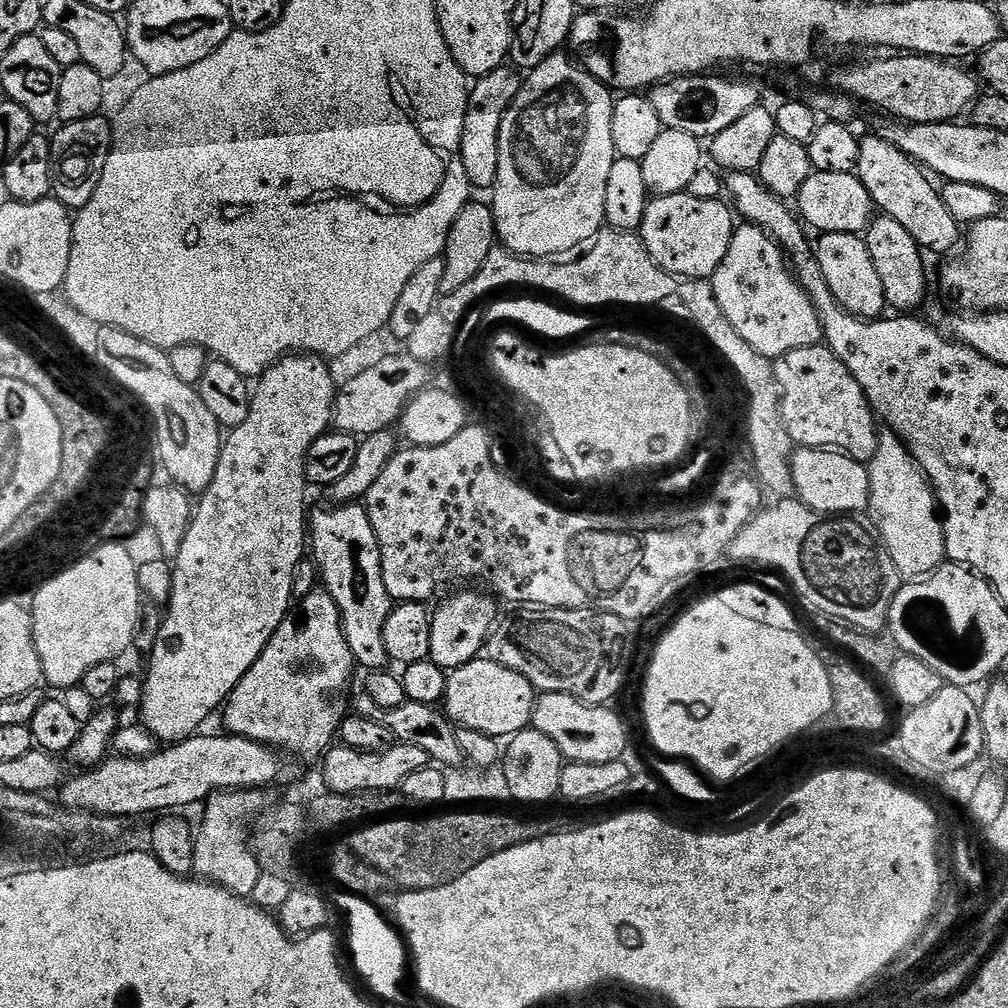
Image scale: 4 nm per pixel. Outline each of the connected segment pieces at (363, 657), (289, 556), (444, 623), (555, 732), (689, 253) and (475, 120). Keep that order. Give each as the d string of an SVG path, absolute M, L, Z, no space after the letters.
M359 503L327 507L310 516L310 552L318 565L323 591L331 594L338 606L353 661L364 670L387 669L390 661L386 642L382 642L382 630L394 602L386 590L386 582L382 582L382 558L368 509Z
M289 354L283 356L276 363L271 364L267 370L255 381L252 401L250 402L250 414L246 414L246 422L242 426L231 429L223 437L218 458L218 470L214 470L214 482L211 488L205 490L195 505L192 521L188 523L186 538L182 538L182 546L175 554L174 563L171 565L173 572L172 597L166 605L168 617L159 621L159 632L151 641L152 657L148 660L148 673L142 676L143 692L138 705L139 723L155 736L157 741L165 745L178 744L181 740L197 735L200 728L212 716L212 711L219 709L227 701L229 694L242 682L242 678L258 662L262 650L270 642L274 630L289 615L293 607L292 587L294 586L294 574L298 570L300 561L306 556L306 512L304 516L304 488L306 489L306 477L304 467L310 446L319 436L325 435L333 423L333 408L336 402L338 381L332 377L328 369L329 361L311 354Z
M460 590L449 596L452 597L449 600L441 599L441 604L434 608L430 630L430 658L445 670L460 668L477 659L485 651L488 637L498 620L497 601L483 591Z
M542 692L537 695L536 705L532 711L531 727L538 729L546 738L558 746L558 750L564 756L565 761L577 764L578 762L614 762L625 755L628 748L628 732L620 721L616 712L611 712L611 707L585 704L570 694L561 692Z
M686 190L669 196L652 196L638 233L650 258L663 272L685 280L708 280L722 266L734 231L734 212L723 199L694 198Z
M501 66L490 74L479 77L468 93L466 122L462 126L462 166L466 166L466 178L470 178L473 189L491 190L498 178L498 138L502 130L502 118L506 110L518 98L522 87L522 76L515 67Z

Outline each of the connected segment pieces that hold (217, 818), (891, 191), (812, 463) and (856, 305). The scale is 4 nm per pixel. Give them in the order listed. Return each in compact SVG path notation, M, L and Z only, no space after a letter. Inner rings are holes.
M225 790L213 792L204 808L204 821L195 833L194 872L221 888L229 888L237 896L251 897L260 878L258 862L250 850L249 828L265 811L265 793L260 790Z
M879 134L868 137L865 135L860 141L855 173L862 186L866 186L873 205L883 215L894 218L894 222L899 222L901 226L906 226L914 242L918 242L918 246L925 253L937 252L944 256L947 252L955 253L961 247L962 225L956 221L954 214L950 214L950 210L946 210L943 195L927 180L929 177L925 169L911 160L905 152L898 150L898 146L886 142Z
M797 447L792 453L792 477L800 503L816 512L834 516L860 514L868 507L870 478L861 461L844 452L826 448Z
M826 232L814 244L826 286L834 294L836 301L847 310L850 316L859 316L861 320L874 320L883 317L886 301L882 290L882 281L878 279L878 270L874 258L870 258L867 239L854 232Z

